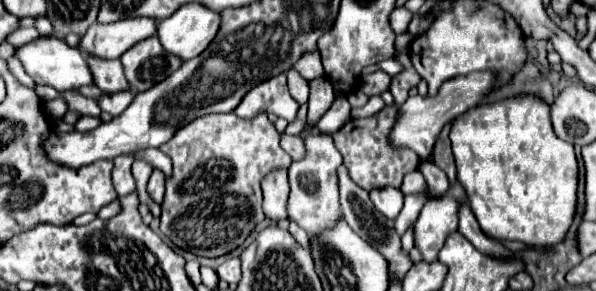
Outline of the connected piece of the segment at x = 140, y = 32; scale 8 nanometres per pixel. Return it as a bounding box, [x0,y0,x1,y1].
[78,18,156,60]

